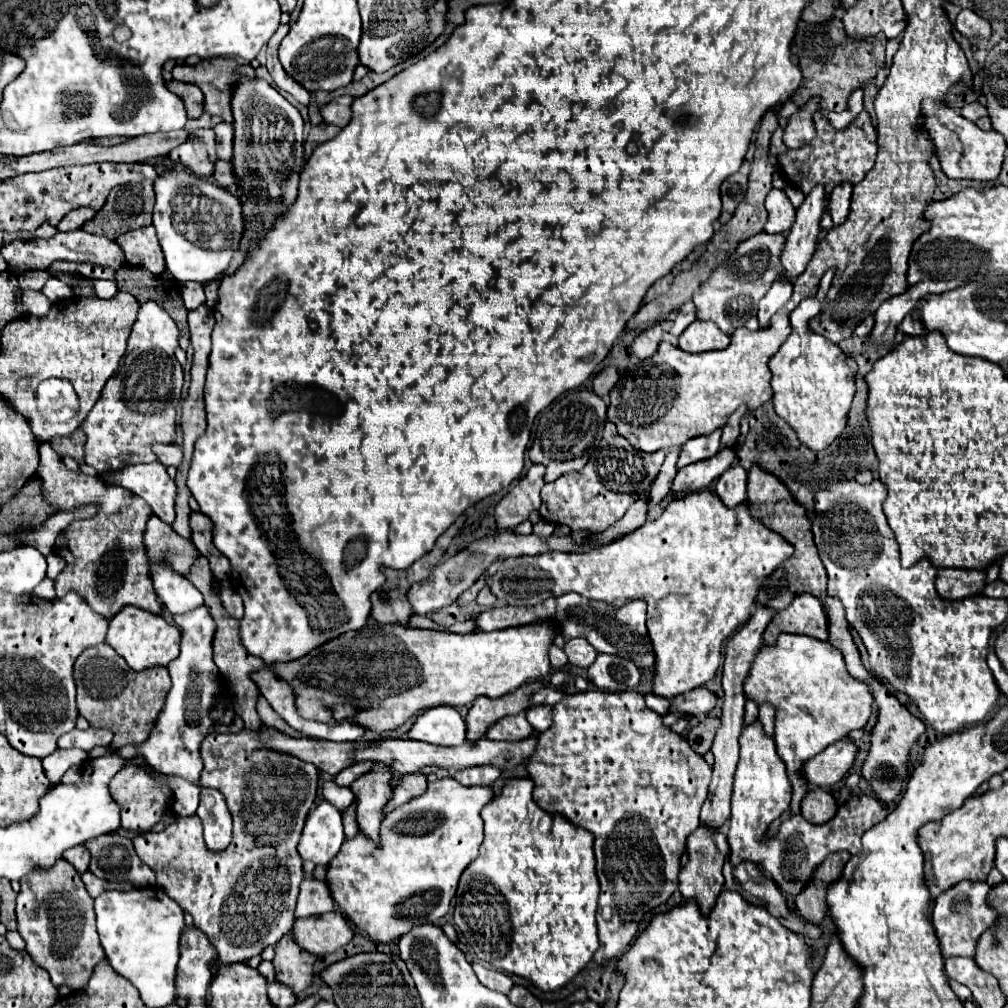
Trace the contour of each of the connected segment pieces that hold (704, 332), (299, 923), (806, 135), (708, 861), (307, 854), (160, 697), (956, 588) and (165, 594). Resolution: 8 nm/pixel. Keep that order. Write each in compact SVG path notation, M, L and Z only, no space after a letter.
M694 320L678 338L678 346L684 352L708 352L728 348L730 338L712 322Z
M340 912L296 920L292 934L296 934L296 942L304 950L316 956L336 952L354 938L354 930Z
M814 96L810 98L802 108L798 108L790 118L788 126L784 128L784 144L788 148L802 148L806 140L814 136L814 126L812 126L812 114L818 110L820 98Z
M700 826L698 832L692 832L688 836L688 864L680 870L680 894L684 900L696 900L700 912L708 916L712 906L716 904L718 894L724 890L724 876L722 876L722 866L728 856L730 848L726 842L726 836L722 832L708 832L708 828Z
M324 800L308 814L298 852L302 860L310 860L314 864L328 864L338 854L342 842L342 816L330 802Z
M106 642L86 648L74 664L74 680L78 686L78 714L94 728L108 728L114 732L112 744L122 748L126 744L138 746L148 740L156 716L164 706L164 696L170 688L168 668L156 666L144 672L132 670L122 656Z
M942 568L936 576L936 592L944 600L962 600L968 596L976 596L986 586L984 570L956 570Z
M154 564L150 566L150 578L154 584L154 590L166 610L170 614L176 612L188 612L192 608L198 608L204 604L200 592L188 582L184 576L180 576L170 564Z

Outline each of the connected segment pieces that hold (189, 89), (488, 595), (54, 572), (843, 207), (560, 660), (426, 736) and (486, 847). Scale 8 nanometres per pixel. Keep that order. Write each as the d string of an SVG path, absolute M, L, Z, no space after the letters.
M176 80L168 82L166 86L184 100L190 118L200 118L204 114L204 94L202 94L202 90L198 86L176 82Z
M485 586L479 593L476 598L476 602L486 608L492 608L495 605L497 598L491 592L488 586Z
M55 552L50 553L47 557L47 573L46 576L55 579L66 566L66 563Z
M848 182L838 184L830 194L830 214L832 214L832 220L836 226L842 224L848 216L850 194L852 194L852 184L848 184Z
M550 646L550 662L552 662L552 668L560 670L568 664L568 658L566 658L564 650L560 650L558 646Z
M436 706L416 718L406 738L438 746L458 746L466 742L466 724L456 708Z
M526 778L510 780L502 794L482 810L482 820L484 842L480 856L464 870L458 884L456 926L472 952L494 970L522 976L542 992L560 990L586 968L600 946L596 930L600 884L594 870L592 834L572 828L568 820L548 816L532 800L532 780Z

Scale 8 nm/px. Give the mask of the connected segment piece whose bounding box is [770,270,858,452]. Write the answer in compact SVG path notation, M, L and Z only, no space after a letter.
M828 270L822 276L820 288L814 298L802 300L790 312L792 332L788 340L780 346L780 350L770 358L774 388L772 402L776 414L788 420L788 424L792 424L792 428L800 436L800 442L808 444L808 448L812 448L814 452L824 450L844 430L848 406L856 394L856 360L844 354L838 344L812 332L808 326L808 322L822 310L822 302L828 294L834 272L836 270Z

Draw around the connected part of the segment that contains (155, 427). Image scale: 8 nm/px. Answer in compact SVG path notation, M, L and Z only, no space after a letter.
M146 302L140 306L138 320L132 326L128 348L124 354L124 370L134 368L134 382L124 382L124 378L110 378L102 390L102 396L98 398L92 412L82 422L82 430L86 434L84 444L84 462L96 468L98 472L106 472L108 468L122 468L124 464L144 464L154 462L156 456L152 456L152 444L164 442L172 444L176 438L176 404L180 402L180 390L182 390L182 366L174 358L174 350L178 346L178 328L174 320L164 312L156 302Z

